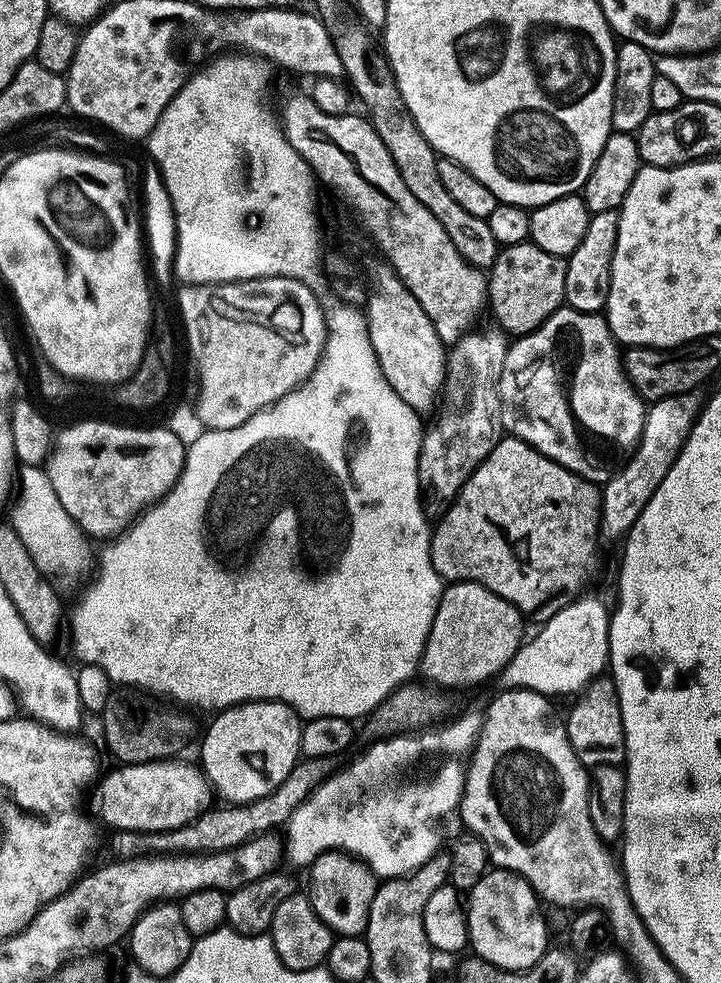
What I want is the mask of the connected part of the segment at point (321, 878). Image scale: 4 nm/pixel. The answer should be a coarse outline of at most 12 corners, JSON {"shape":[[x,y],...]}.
{"shape":[[337,849],[308,872],[309,900],[328,928],[363,935],[380,885]]}

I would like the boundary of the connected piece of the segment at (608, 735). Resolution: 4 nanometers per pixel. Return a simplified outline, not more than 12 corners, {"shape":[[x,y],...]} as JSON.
{"shape":[[611,675],[591,680],[566,712],[574,754],[589,769],[624,764]]}

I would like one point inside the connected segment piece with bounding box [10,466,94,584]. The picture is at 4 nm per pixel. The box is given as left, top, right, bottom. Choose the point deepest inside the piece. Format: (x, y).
(59, 548)

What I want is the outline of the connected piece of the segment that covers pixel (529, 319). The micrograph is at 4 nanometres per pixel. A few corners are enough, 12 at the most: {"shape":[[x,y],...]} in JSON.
{"shape":[[501,247],[486,304],[512,338],[565,303],[565,257]]}

